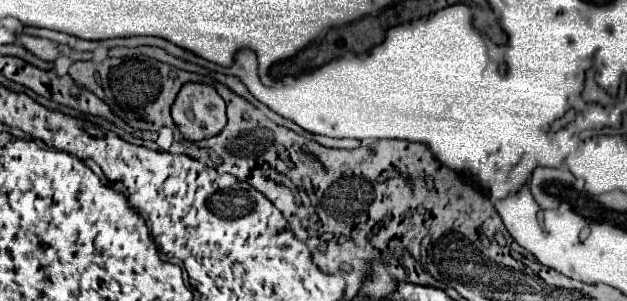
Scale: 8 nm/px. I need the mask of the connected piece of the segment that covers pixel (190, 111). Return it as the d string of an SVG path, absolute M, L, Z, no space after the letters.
M188 82L172 104L172 118L186 140L206 140L226 126L226 104L222 96L208 86Z

